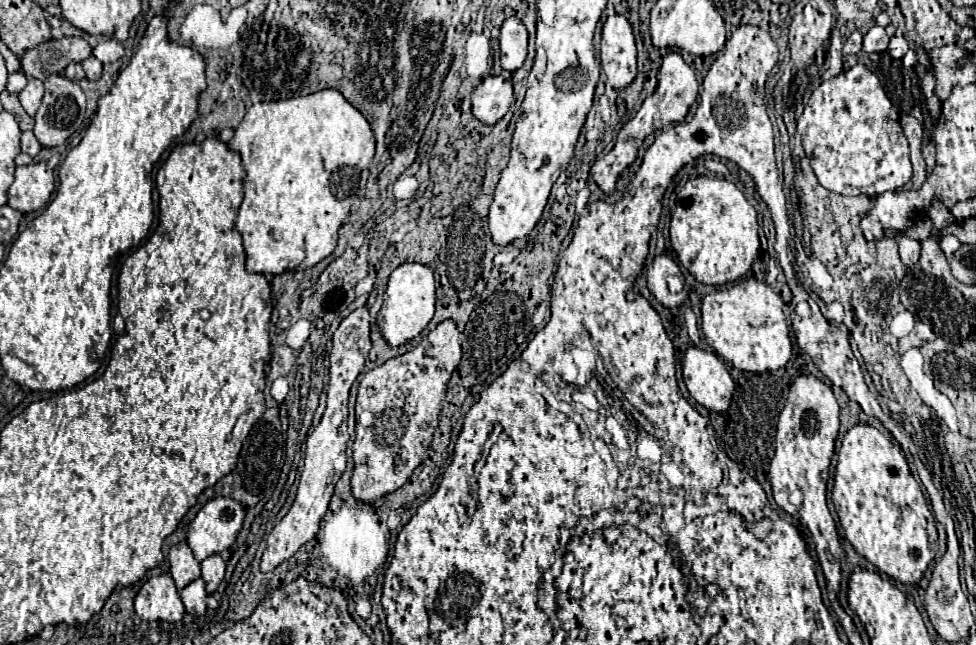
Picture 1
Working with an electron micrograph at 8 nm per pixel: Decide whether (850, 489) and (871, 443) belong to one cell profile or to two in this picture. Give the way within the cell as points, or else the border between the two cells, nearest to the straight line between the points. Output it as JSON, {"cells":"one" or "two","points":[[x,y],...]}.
{"cells":"one","points":[[859,475]]}

